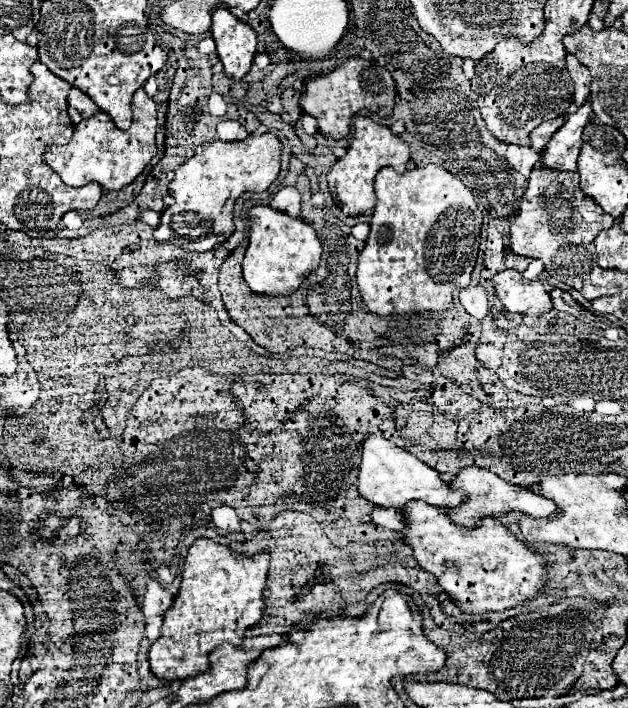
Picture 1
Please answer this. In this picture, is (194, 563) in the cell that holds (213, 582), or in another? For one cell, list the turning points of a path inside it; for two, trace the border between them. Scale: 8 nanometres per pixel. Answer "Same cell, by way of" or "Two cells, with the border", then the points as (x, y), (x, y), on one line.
Same cell, by way of (206, 571)

